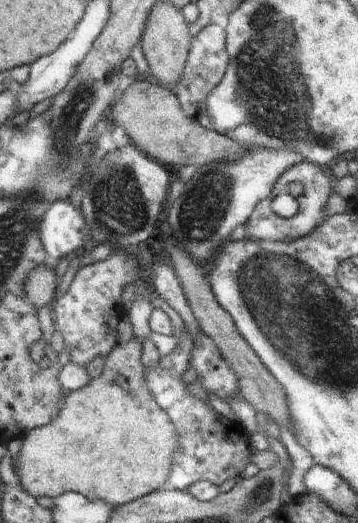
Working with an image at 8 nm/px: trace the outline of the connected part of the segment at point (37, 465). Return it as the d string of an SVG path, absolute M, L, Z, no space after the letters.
M133 336L125 343L117 343L105 358L98 378L90 379L86 386L66 393L59 416L50 424L26 433L17 473L28 494L35 499L41 496L55 499L72 490L91 501L101 500L117 507L152 493L168 480L173 466L172 452L177 448L176 430L145 384L145 366L140 361L143 342Z

